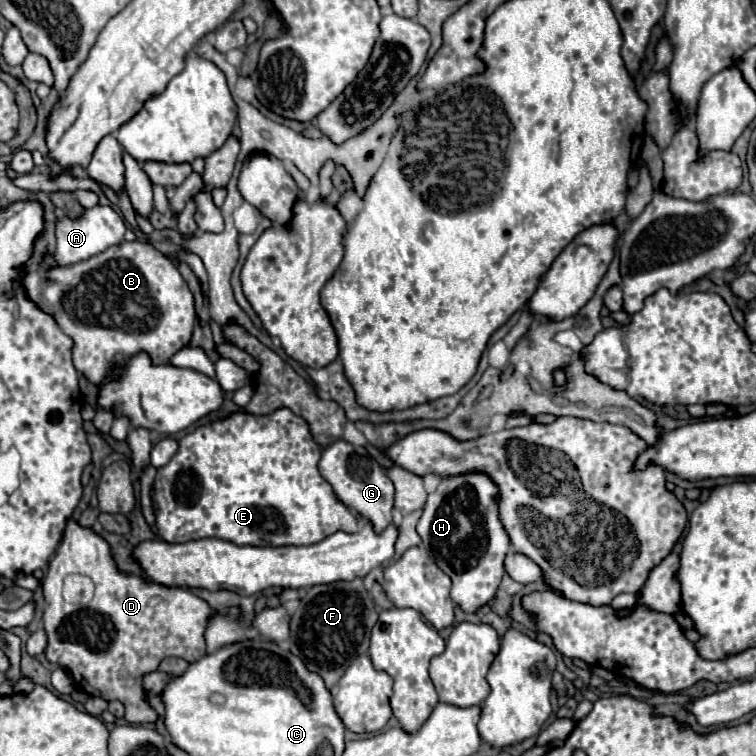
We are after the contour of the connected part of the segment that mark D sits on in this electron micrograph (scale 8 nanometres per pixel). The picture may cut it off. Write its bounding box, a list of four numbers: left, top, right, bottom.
[43,518,211,724]

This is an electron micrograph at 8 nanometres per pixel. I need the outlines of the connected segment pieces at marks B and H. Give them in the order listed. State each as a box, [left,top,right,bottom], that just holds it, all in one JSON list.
[[13,242,197,386],[417,472,509,612]]

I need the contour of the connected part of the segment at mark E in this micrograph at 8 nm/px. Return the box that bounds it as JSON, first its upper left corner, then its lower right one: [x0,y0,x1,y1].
[151,408,361,546]

